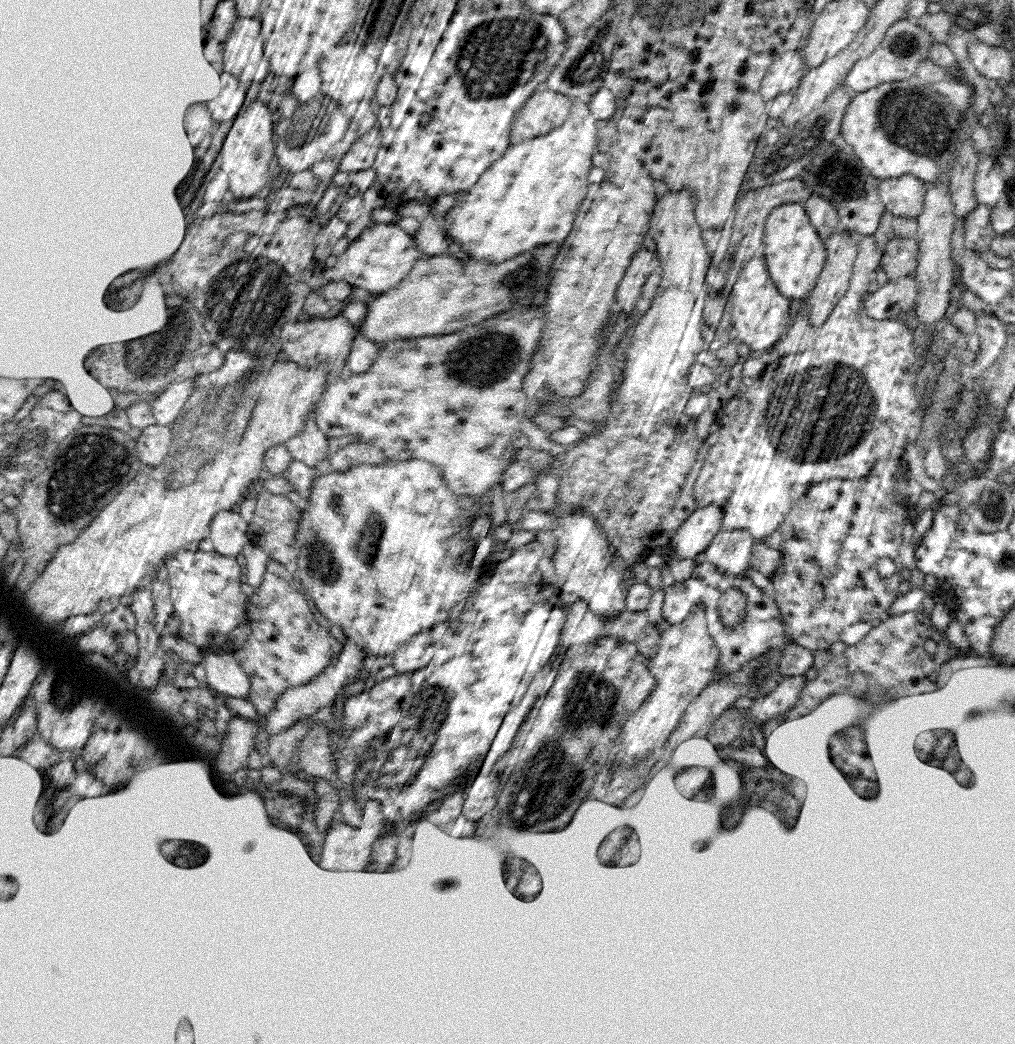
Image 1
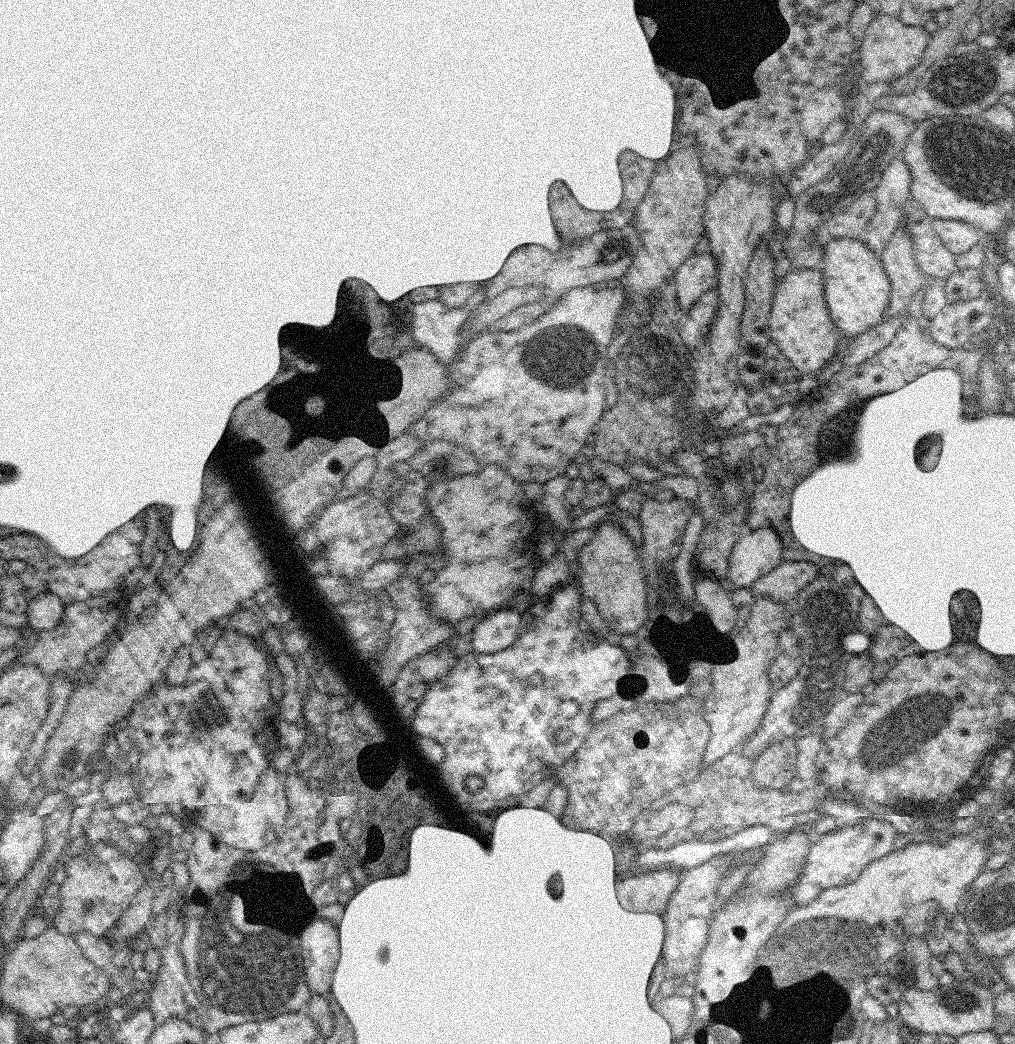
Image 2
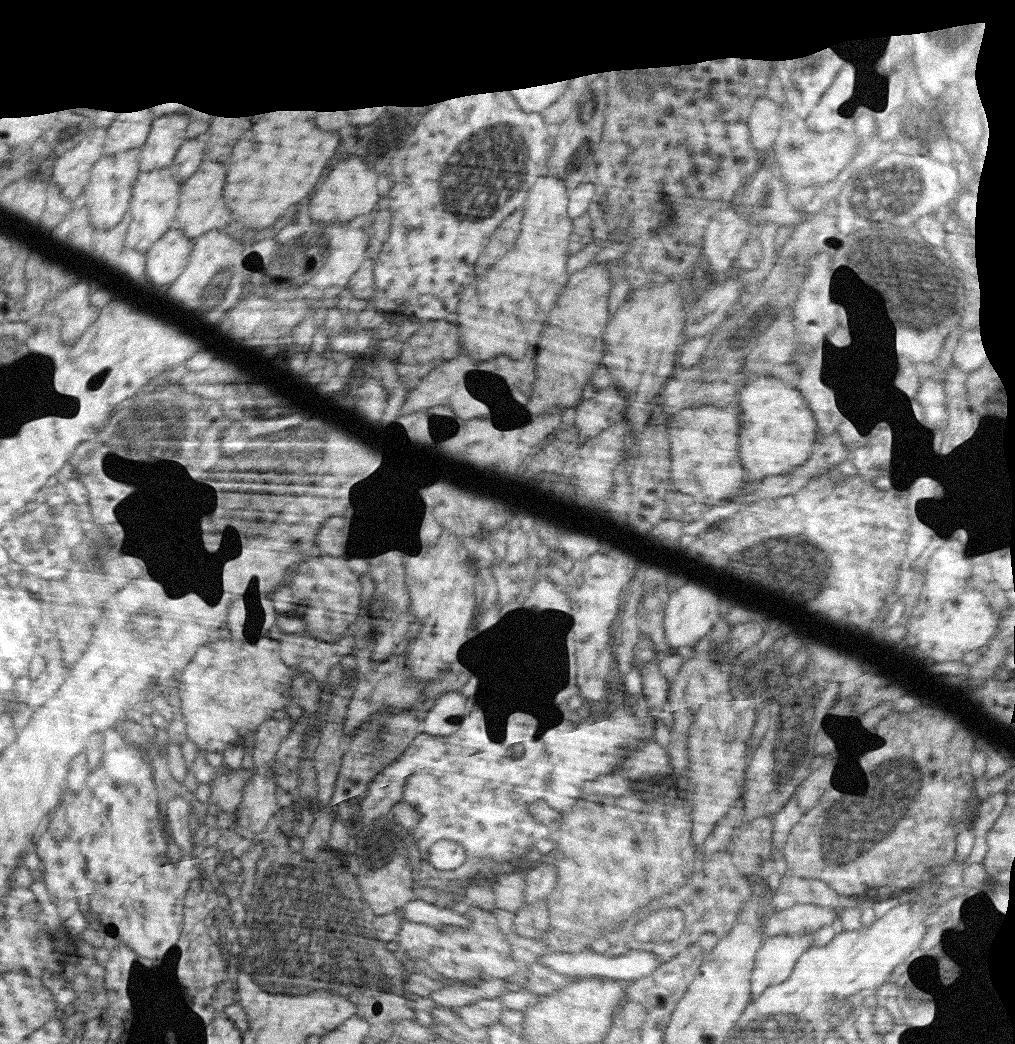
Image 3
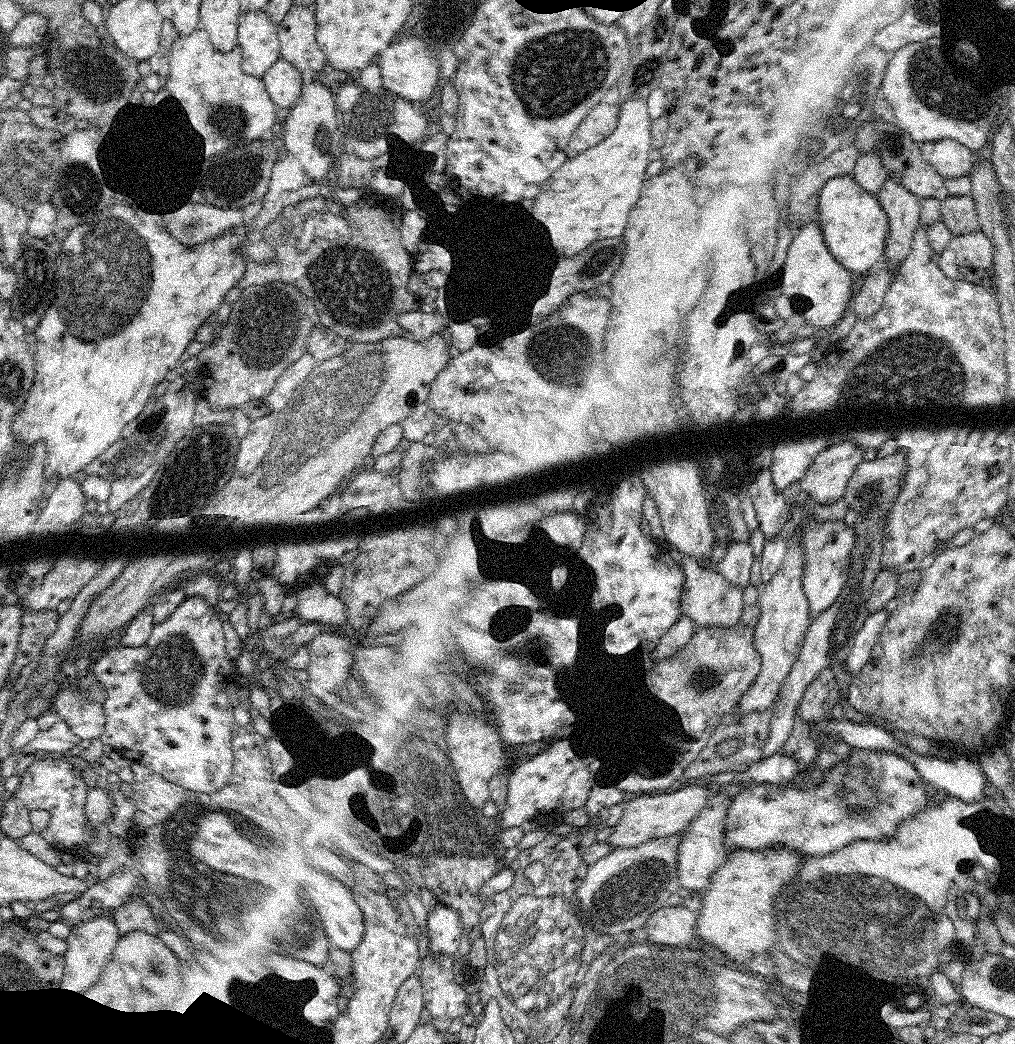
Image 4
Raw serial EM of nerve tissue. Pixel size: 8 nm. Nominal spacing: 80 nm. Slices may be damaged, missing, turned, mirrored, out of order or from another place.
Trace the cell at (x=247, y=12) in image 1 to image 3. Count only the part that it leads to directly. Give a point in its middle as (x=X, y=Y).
(x=226, y=127)

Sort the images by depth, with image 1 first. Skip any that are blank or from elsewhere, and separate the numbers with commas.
1, 4, 2, 3

